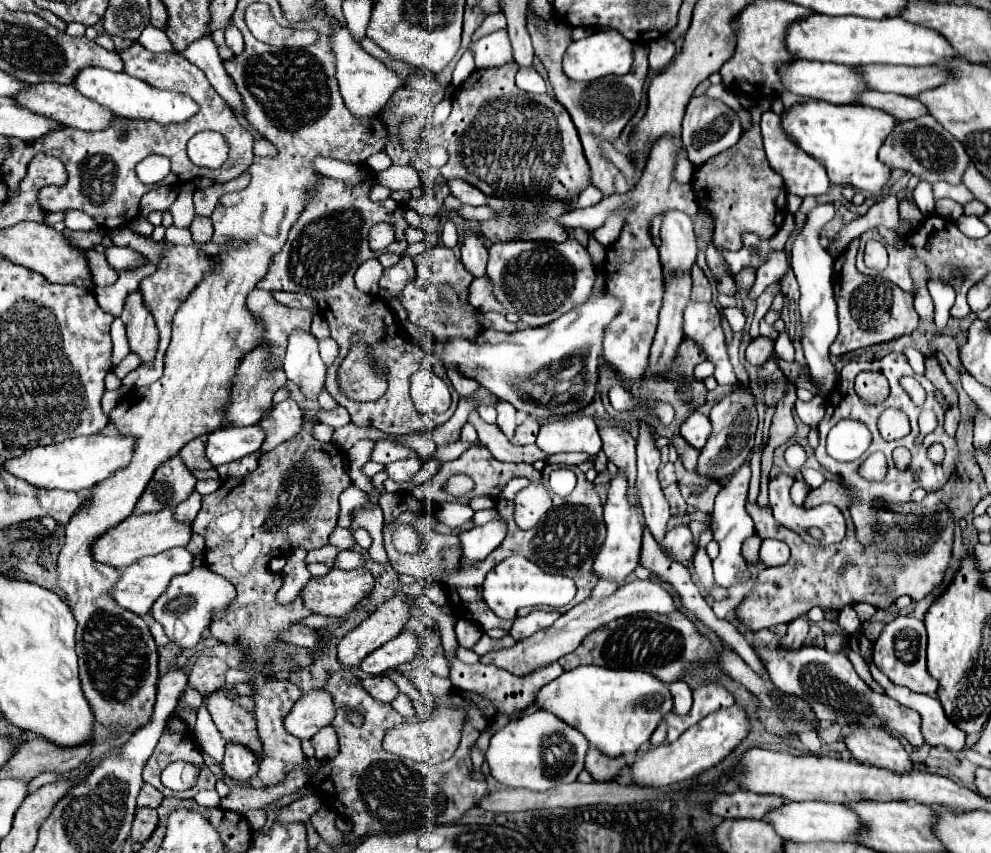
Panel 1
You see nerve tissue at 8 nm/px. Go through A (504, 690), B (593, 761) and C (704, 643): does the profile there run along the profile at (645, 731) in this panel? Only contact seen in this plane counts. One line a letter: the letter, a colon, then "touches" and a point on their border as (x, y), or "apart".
A: touches (546, 684)
B: touches (604, 753)
C: touches (622, 668)

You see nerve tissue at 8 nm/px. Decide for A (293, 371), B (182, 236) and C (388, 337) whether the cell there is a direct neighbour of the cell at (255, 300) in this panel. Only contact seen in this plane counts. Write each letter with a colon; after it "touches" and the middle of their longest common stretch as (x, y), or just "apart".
A: touches (288, 338)
B: apart
C: touches (263, 289)

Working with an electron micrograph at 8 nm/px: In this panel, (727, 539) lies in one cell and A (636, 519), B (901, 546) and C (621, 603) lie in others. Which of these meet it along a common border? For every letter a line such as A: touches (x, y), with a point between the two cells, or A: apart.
A: apart
B: touches (750, 517)
C: apart

